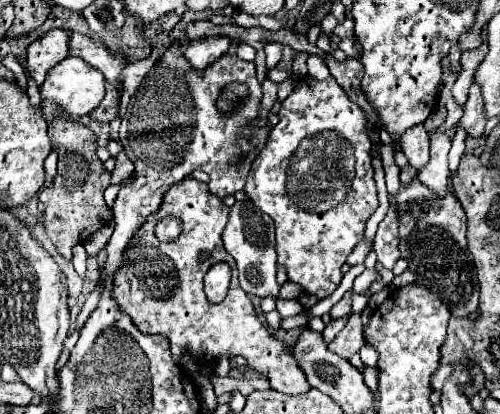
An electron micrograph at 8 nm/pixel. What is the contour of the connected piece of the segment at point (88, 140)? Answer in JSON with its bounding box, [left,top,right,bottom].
[39,115,111,259]

